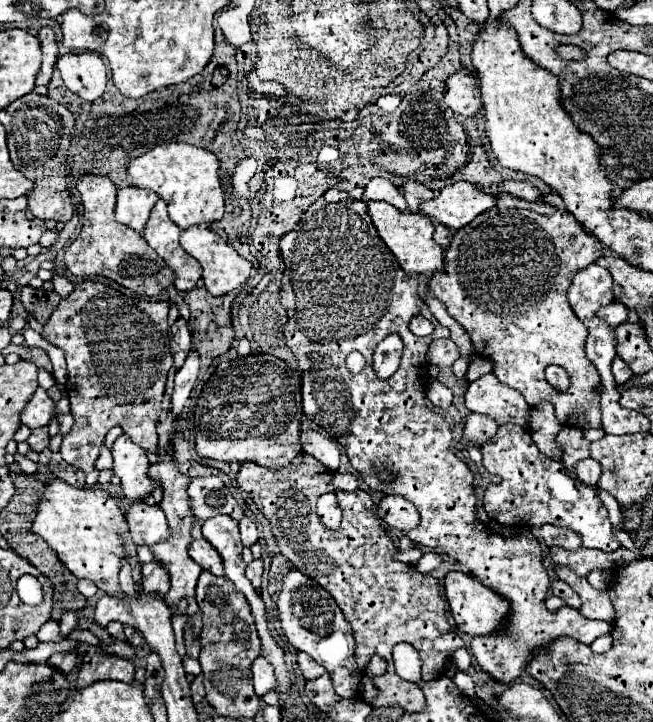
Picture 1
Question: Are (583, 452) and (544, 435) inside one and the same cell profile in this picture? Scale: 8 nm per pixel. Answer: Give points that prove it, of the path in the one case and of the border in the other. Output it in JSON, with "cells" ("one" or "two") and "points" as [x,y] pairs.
{"cells":"two","points":[[560,461],[562,451],[560,450],[560,448],[558,448],[558,445],[555,443],[555,439],[557,439],[557,435],[562,431],[563,426]]}

